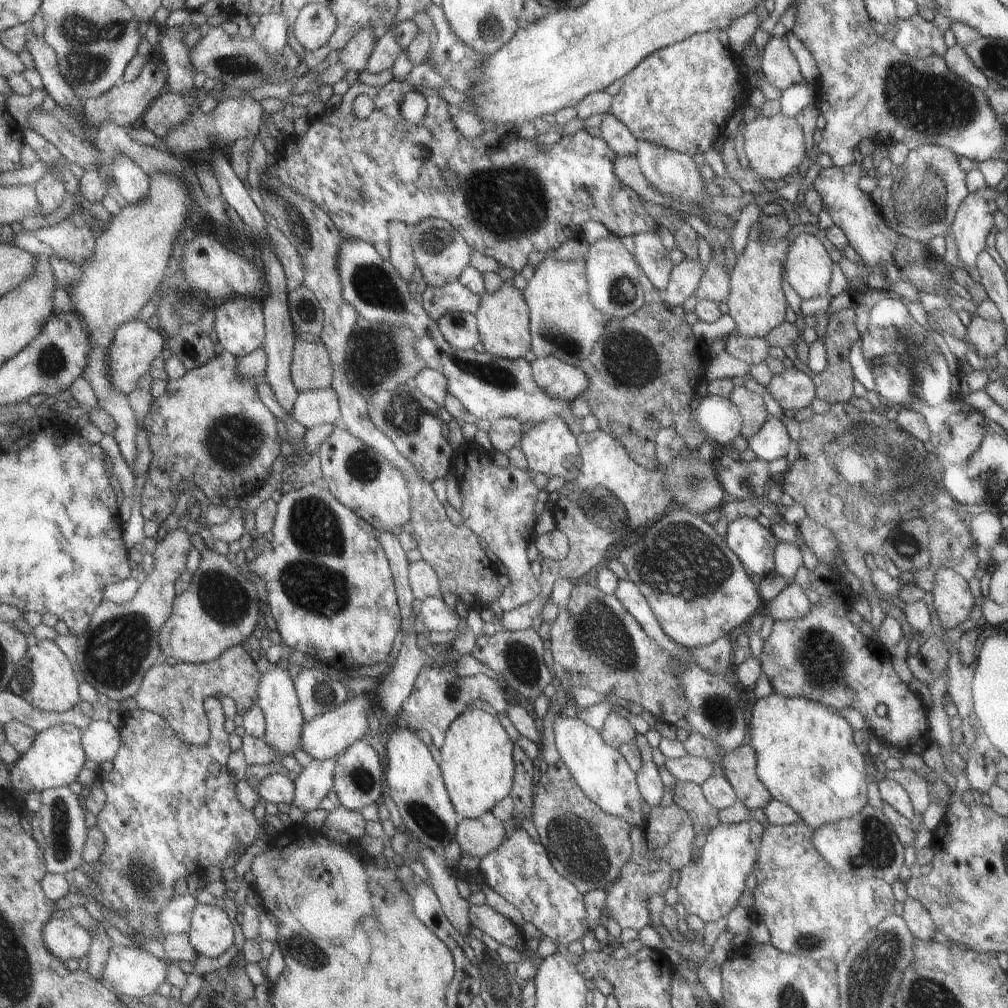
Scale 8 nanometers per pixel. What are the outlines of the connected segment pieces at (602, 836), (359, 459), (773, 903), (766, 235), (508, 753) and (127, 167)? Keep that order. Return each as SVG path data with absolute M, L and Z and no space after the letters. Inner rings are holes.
M557 759L543 773L536 773L530 820L538 840L547 851L553 868L584 895L606 888L617 879L619 869L631 852L631 826L623 819L603 812L577 786L569 769Z
M337 428L318 446L317 452L320 457L323 470L323 483L327 485L335 498L347 508L359 513L369 524L376 529L392 532L394 535L401 534L401 526L412 519L412 490L408 485L406 476L396 469L381 453L373 447L365 444L358 436L351 434L348 429Z
M767 823L762 829L763 832L758 846L758 855L756 856L755 864L750 872L750 874L755 877L756 884L751 893L753 895L753 903L749 911L754 920L761 920L761 922L765 924L769 932L769 942L771 943L771 946L774 946L777 950L800 956L803 959L813 959L815 961L829 959L837 964L845 958L846 952L854 942L863 938L870 928L877 926L883 918L888 917L893 913L895 899L893 898L893 893L891 893L891 885L878 878L857 878L854 877L853 874L843 874L842 872L833 870L831 866L824 862L823 857L811 844L812 828L808 827L805 823L793 823L785 826Z
M766 209L751 224L743 252L736 256L729 272L729 292L726 298L727 315L736 324L734 334L744 337L762 337L769 329L784 321L787 308L781 291L781 273L788 251L787 231L791 224L782 209Z
M474 706L451 725L440 750L440 767L451 800L461 819L476 819L493 811L511 794L514 742L497 716Z
M117 155L111 164L117 192L128 204L142 203L151 188L150 175L129 155Z

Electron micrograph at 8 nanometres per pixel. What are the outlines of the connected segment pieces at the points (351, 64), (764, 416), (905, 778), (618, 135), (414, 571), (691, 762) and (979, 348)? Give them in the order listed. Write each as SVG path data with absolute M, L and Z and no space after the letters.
M366 27L359 31L350 40L350 43L340 51L339 60L345 68L345 72L354 70L360 74L365 71L367 63L370 62L376 42L373 27Z
M742 386L733 387L727 398L739 411L742 423L740 435L746 440L755 434L761 425L769 418L765 404L757 392L747 390Z
M899 767L897 770L884 770L884 778L898 782L907 793L915 815L922 815L928 807L928 782L925 777L919 776L915 771L905 770Z
M605 113L598 128L600 137L616 155L634 156L636 138L612 114Z
M425 560L410 562L410 583L416 598L421 601L443 596L440 576Z
M687 754L676 759L665 759L664 766L676 781L692 782L698 785L714 774L711 761Z
M977 313L970 318L966 326L964 340L967 350L976 355L991 357L1005 344L1003 323L981 318Z

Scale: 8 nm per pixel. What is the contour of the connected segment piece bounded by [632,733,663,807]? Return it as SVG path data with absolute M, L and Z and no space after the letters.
M637 733L632 741L638 747L641 759L639 770L634 776L637 790L649 807L657 806L663 796L663 785L657 773L657 767L651 759L652 748L648 747L645 735Z

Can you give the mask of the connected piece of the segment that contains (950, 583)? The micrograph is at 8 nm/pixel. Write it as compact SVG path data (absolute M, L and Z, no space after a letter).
M938 568L934 572L930 611L934 612L943 629L953 628L970 616L975 602L967 581L950 568Z

